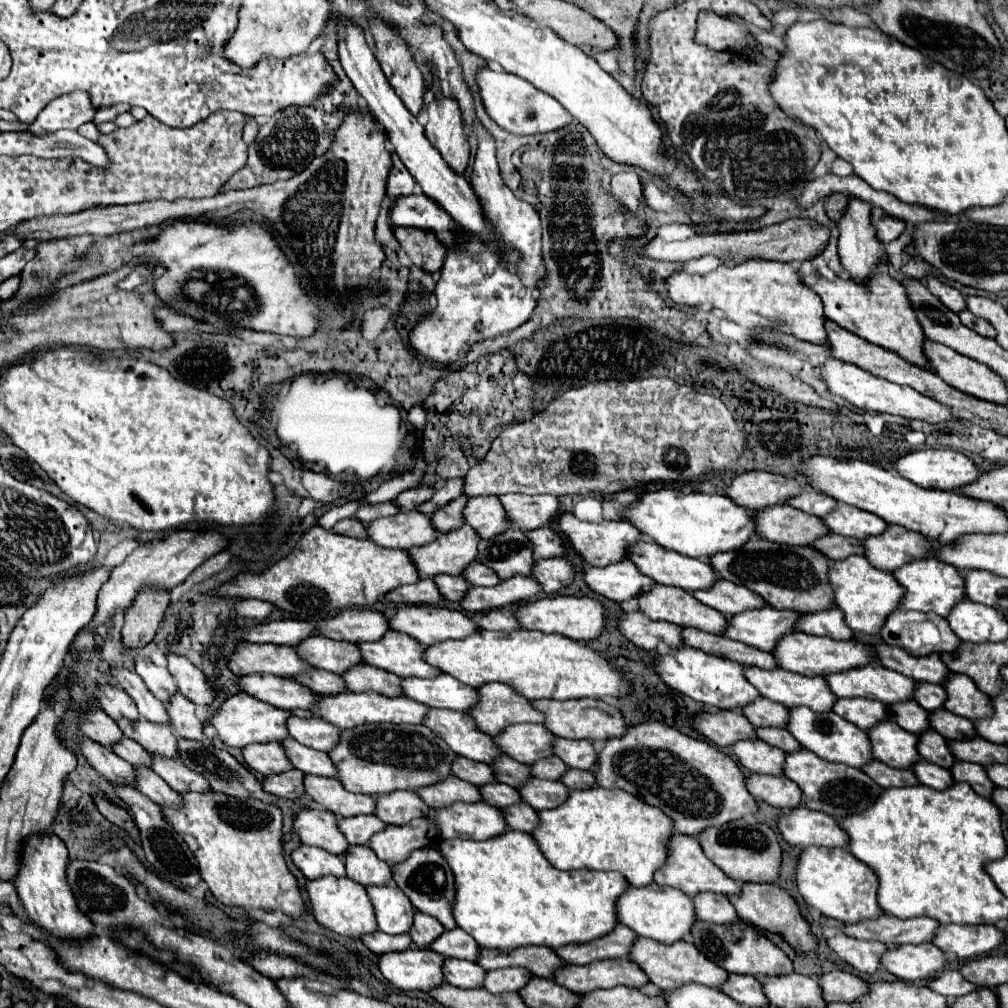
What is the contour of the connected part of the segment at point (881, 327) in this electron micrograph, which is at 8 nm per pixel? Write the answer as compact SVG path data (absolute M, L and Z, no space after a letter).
M800 274L804 286L812 288L824 304L826 318L840 324L844 330L876 344L888 348L916 366L926 366L926 358L922 352L924 332L916 320L916 314L910 308L906 290L900 282L890 278L888 274L874 274L866 282L854 282L852 278L834 276L832 280L822 274Z

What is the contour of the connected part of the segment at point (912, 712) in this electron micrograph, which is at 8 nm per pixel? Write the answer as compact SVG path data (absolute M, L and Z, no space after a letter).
M910 700L904 704L894 704L894 706L890 706L890 712L892 712L892 720L896 724L900 724L904 730L908 730L916 736L920 736L922 732L932 728L928 724L930 712L920 708L920 704L916 704L916 700Z

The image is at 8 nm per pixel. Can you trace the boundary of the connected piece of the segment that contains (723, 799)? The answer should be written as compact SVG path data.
M662 722L630 726L626 736L608 740L598 764L598 786L622 788L650 806L658 806L674 820L678 834L698 836L704 828L722 826L758 812L758 802L746 788L742 768L728 754Z

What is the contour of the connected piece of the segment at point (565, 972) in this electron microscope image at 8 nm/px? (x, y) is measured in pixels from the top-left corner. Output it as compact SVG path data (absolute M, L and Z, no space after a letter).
M620 958L620 960L602 960L598 964L588 964L588 966L568 964L566 968L556 972L554 982L576 994L586 994L592 990L616 988L616 986L642 988L650 980L636 962Z

